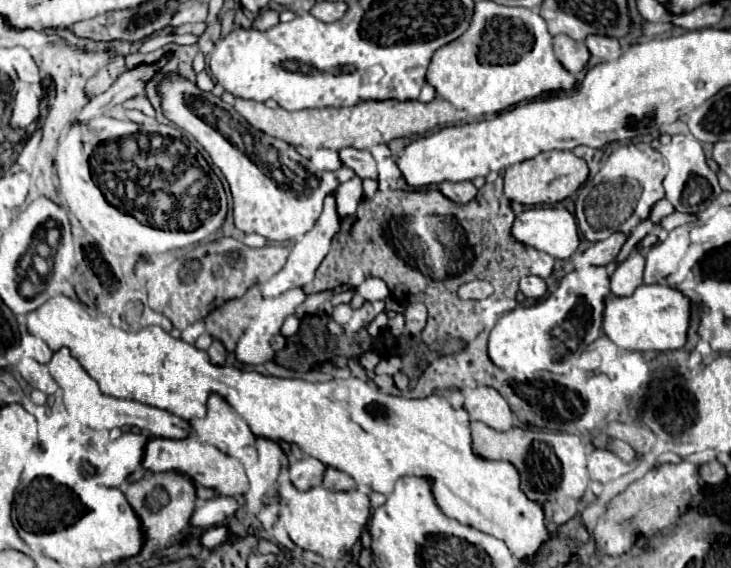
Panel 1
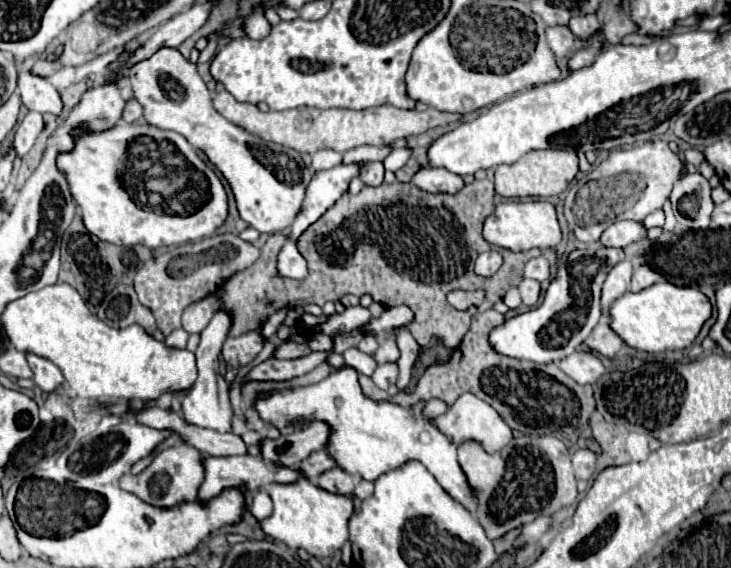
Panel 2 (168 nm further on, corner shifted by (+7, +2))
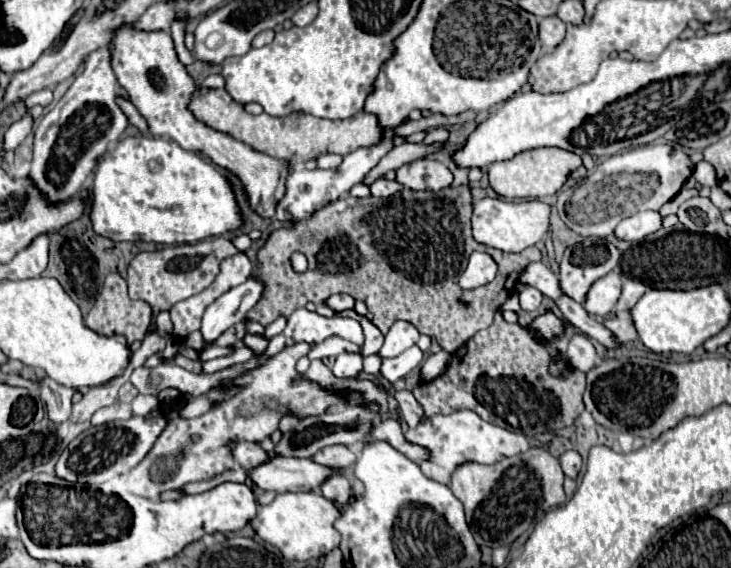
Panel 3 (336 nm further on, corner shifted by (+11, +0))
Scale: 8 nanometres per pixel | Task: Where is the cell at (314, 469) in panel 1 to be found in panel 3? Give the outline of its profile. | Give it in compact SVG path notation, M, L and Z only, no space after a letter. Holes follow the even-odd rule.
M331 445L331 447L325 447L313 455L315 463L325 465L333 471L345 471L345 469L353 467L355 459L357 459L355 453L345 445Z

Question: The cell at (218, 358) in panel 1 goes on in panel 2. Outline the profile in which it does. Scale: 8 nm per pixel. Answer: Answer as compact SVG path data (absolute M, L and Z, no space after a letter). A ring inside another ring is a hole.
M219 309L213 315L213 319L209 321L209 325L201 331L201 343L195 351L199 377L197 377L193 389L187 393L187 397L181 403L181 413L183 413L187 423L193 423L197 427L209 427L209 429L215 429L215 431L221 431L221 433L231 431L231 417L233 417L231 403L229 403L229 385L225 383L223 375L219 373L219 361L217 361L219 353L221 353L221 347L223 347L223 341L229 335L229 329L231 329L229 311Z

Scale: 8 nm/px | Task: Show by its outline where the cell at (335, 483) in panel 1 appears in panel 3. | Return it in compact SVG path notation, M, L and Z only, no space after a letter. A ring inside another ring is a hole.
M333 473L321 485L321 493L323 493L323 497L327 497L329 501L333 501L337 505L347 505L349 497L351 497L351 485L341 473Z

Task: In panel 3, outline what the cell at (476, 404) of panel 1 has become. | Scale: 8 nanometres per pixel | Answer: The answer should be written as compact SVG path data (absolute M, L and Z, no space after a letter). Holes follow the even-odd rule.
M459 409L451 415L433 415L433 417L421 421L417 427L407 429L405 437L411 443L429 447L431 459L429 459L429 463L421 463L421 469L429 479L435 479L439 483L449 483L455 467L465 461L491 465L497 459L517 455L521 451L527 451L527 447L529 447L529 443L523 435L517 435L517 433L505 431L503 427L487 423L471 409Z

